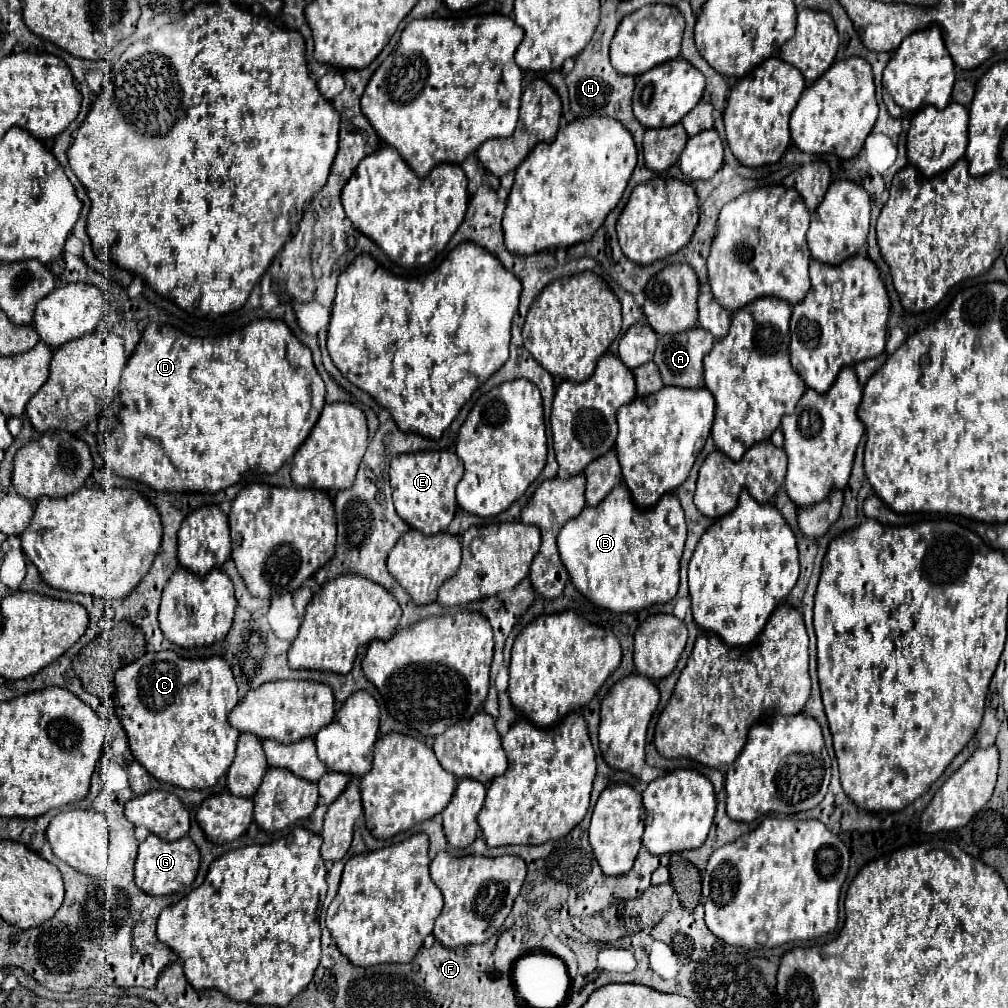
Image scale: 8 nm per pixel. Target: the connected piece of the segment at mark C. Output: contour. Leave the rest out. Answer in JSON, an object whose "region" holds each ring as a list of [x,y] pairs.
{"region":[[[172,649],[148,651],[136,663],[122,667],[116,673],[116,713],[128,735],[128,745],[136,761],[148,769],[158,781],[172,783],[182,789],[206,789],[222,777],[236,751],[240,731],[228,723],[228,713],[238,703],[234,675],[222,657],[206,659],[184,659]]]}

